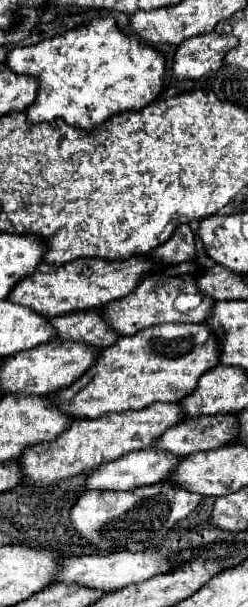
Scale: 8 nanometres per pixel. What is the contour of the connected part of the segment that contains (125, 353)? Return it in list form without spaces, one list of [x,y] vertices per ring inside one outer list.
[[[204,323],[154,325],[132,337],[122,337],[104,349],[90,371],[74,385],[54,393],[52,399],[72,417],[96,419],[104,413],[140,411],[156,401],[182,401],[196,389],[198,379],[216,365],[220,365],[220,347],[216,347],[216,335]]]

